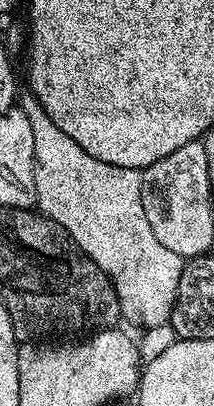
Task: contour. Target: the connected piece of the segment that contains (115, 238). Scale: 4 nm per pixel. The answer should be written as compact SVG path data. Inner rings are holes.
M27 98L26 104L21 104L20 109L28 117L28 125L32 125L32 141L34 142L34 172L36 173L36 197L38 198L36 207L41 214L48 216L52 221L56 221L56 225L60 225L70 234L72 241L76 241L76 245L80 245L80 249L88 257L92 257L92 261L96 261L96 265L100 265L100 269L104 269L104 273L112 281L112 285L118 294L120 301L120 309L122 310L122 319L125 322L135 323L138 327L163 327L165 328L170 322L170 314L172 313L172 305L176 301L176 293L180 285L180 273L184 266L182 256L172 253L172 249L168 249L165 245L160 245L156 233L152 233L152 225L148 225L148 217L144 217L144 205L140 197L140 185L142 184L142 171L133 167L117 167L116 165L108 165L104 161L89 155L84 149L80 149L80 145L76 145L76 141L72 141L72 137L68 137L68 133L64 133L64 129L60 129L56 125L56 121L52 121L52 117L48 117L48 113L44 113L44 109L40 105L40 101L34 98Z

